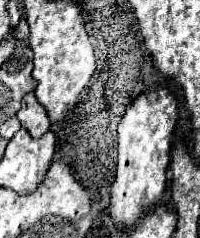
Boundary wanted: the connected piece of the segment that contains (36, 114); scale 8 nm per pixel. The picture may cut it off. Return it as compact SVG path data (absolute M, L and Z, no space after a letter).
M27 93L27 95L23 97L23 105L21 105L21 109L17 111L17 119L21 121L21 127L27 129L29 135L35 137L35 139L41 137L43 133L47 133L49 127L51 127L49 119L47 119L47 115L45 115L43 105L39 105L39 101L35 99L33 93Z

